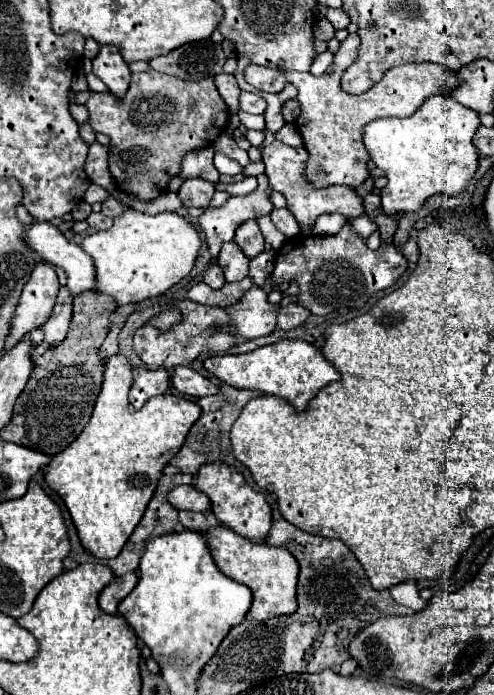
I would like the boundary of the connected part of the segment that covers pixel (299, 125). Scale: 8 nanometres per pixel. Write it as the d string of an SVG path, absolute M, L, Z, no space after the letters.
M348 34L348 38L340 42L340 50L334 54L332 72L330 74L326 72L322 76L293 70L280 72L256 64L249 64L246 70L246 80L262 91L278 93L288 83L294 84L298 90L296 100L300 102L300 114L294 120L294 126L304 140L304 148L310 154L306 174L316 186L344 184L350 188L358 188L370 176L366 170L368 152L362 142L364 126L376 118L410 116L422 106L422 102L428 96L442 92L444 86L452 90L458 84L454 72L448 72L436 64L408 62L390 68L382 76L382 80L364 94L348 94L340 88L340 78L357 58L358 46L360 46L358 34Z

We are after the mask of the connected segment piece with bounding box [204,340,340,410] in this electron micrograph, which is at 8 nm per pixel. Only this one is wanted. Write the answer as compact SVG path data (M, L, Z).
M280 340L276 344L260 346L252 352L244 352L244 354L210 356L204 360L204 368L224 384L230 384L234 388L258 390L268 396L284 398L296 410L304 410L306 404L314 398L314 394L322 386L340 378L340 374L324 358L324 354L316 346L312 346L304 340Z

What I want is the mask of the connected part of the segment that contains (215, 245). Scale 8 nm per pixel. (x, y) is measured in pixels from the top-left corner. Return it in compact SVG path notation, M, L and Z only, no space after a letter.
M260 174L256 192L248 196L232 196L224 206L204 210L204 214L198 218L198 224L206 236L212 258L218 256L218 250L224 242L234 238L234 232L242 222L272 212L274 206L268 200L268 190L268 178L266 174Z

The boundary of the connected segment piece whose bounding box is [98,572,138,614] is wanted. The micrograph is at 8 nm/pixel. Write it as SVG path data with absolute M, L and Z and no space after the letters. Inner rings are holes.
M130 572L130 574L124 574L120 578L114 578L98 596L100 608L104 612L108 612L108 614L116 614L118 602L122 602L122 598L126 598L132 592L136 582L138 582L136 572Z

